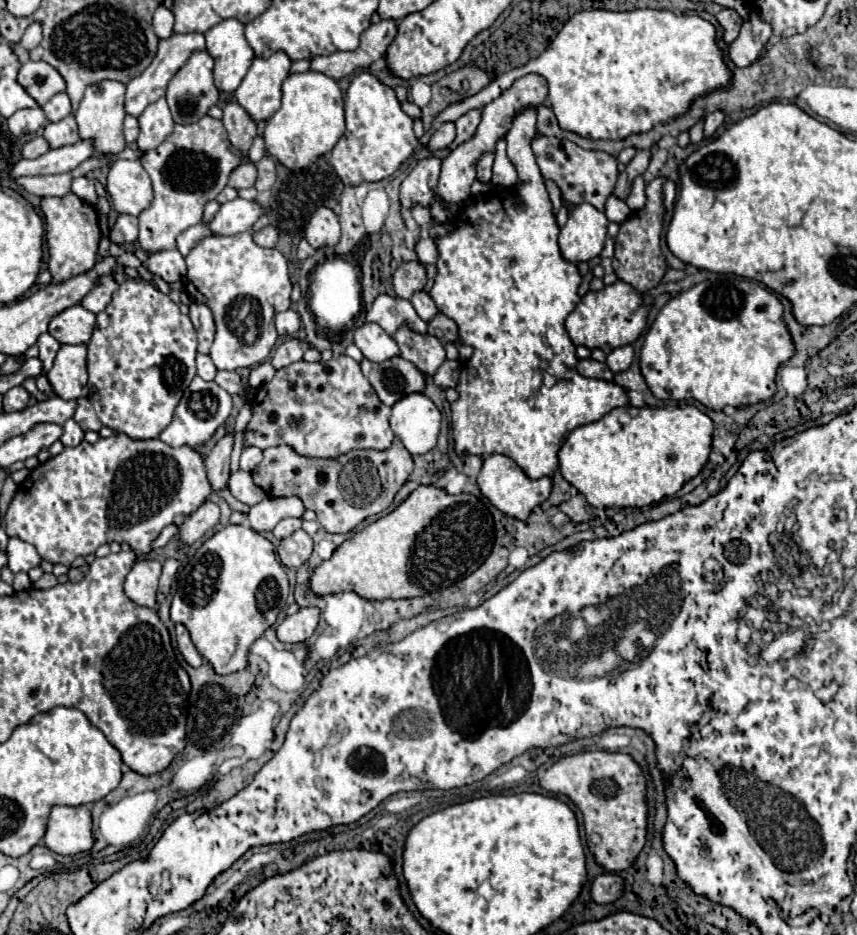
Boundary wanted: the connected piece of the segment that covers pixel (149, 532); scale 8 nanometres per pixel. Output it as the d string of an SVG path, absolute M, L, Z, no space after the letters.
M113 434L109 438L99 438L95 444L83 440L79 446L65 448L59 456L31 470L9 504L5 530L9 536L19 536L33 544L39 556L51 564L69 566L77 556L93 554L101 544L111 542L127 542L137 552L151 552L151 542L161 530L169 524L181 524L211 496L211 492L205 458L195 448L173 448L159 438L133 440L127 434Z

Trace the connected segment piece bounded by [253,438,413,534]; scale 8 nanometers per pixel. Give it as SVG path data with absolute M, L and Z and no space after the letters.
M395 438L391 448L387 450L349 450L347 454L341 454L339 458L309 458L309 456L297 454L291 446L281 444L281 446L271 446L263 450L263 460L253 470L253 480L269 496L299 496L305 508L317 514L317 522L327 532L345 534L345 532L351 532L367 516L381 514L393 502L393 496L403 486L411 470L413 470L411 454L407 452L407 448L403 448L399 438Z

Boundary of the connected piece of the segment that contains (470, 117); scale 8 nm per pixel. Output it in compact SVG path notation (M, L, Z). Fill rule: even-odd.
M473 108L473 110L469 110L467 114L463 114L459 120L455 120L455 126L457 126L457 138L453 140L453 144L449 146L451 150L453 148L457 148L459 144L463 144L465 140L471 140L473 136L475 136L475 132L477 132L477 126L479 126L479 122L481 122L481 108Z

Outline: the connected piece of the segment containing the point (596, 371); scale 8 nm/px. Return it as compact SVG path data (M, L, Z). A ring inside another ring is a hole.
M591 358L579 360L577 372L579 372L581 376L585 376L585 378L599 378L599 380L607 380L607 382L613 380L613 372L607 368L607 364L595 362L595 360L591 360Z

